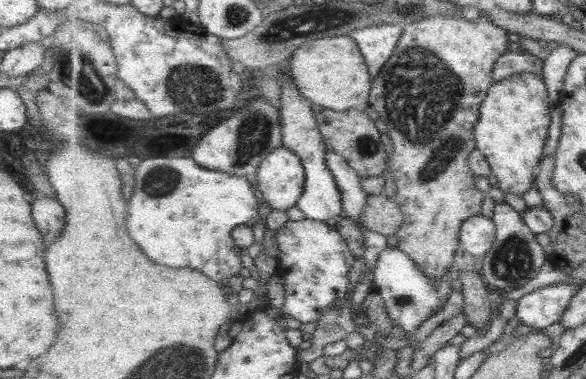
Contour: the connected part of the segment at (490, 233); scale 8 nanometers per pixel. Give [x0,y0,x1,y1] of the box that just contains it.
[461,215,498,260]

